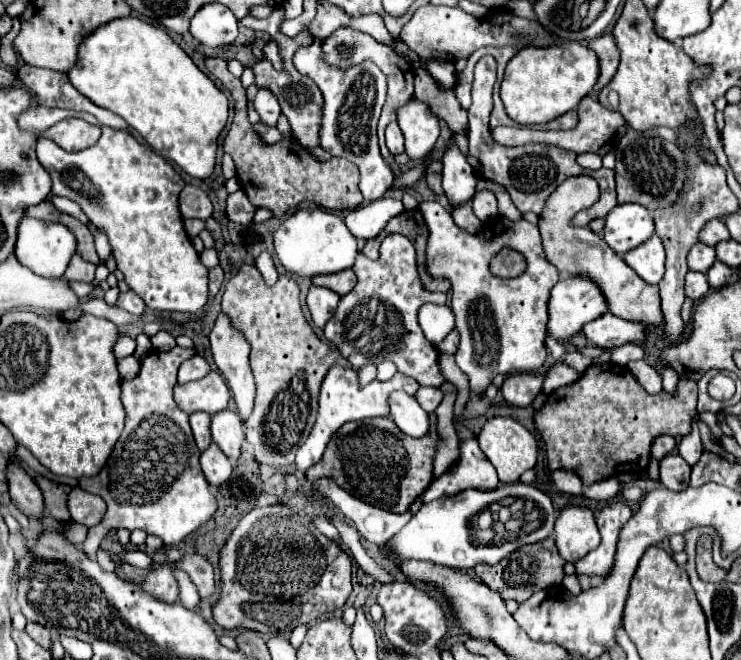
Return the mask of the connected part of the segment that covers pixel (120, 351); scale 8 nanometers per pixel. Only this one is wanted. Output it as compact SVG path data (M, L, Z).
M118 336L118 342L114 346L114 356L116 358L122 358L122 356L128 356L133 354L136 349L136 341L126 336Z

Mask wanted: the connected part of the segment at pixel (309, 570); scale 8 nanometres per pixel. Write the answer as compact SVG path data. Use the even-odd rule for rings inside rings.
M274 504L274 506L254 508L252 512L242 516L238 526L232 530L232 534L228 536L228 540L224 542L224 546L220 550L220 584L222 584L220 598L212 606L212 616L214 616L214 620L216 620L216 624L220 628L224 628L224 630L254 630L254 632L262 632L262 634L290 634L296 626L306 624L306 622L310 622L310 620L314 620L314 618L318 618L322 614L334 612L334 610L344 606L344 602L348 600L348 596L352 592L352 558L348 556L348 552L340 544L336 544L334 540L320 534L306 516L300 516L300 514L292 512L284 504Z

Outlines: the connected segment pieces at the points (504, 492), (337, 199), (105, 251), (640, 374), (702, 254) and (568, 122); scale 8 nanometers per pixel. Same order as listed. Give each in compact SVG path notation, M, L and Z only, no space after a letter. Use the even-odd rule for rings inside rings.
M522 482L516 484L502 484L496 490L490 492L482 492L482 490L464 490L456 496L448 496L448 498L438 498L432 500L428 504L422 504L422 508L412 516L412 520L392 538L388 540L384 546L394 554L394 560L430 560L434 564L442 564L448 568L456 568L456 570L472 570L476 564L496 564L500 562L500 558L504 558L506 554L510 554L512 550L524 546L524 544L534 544L540 542L544 538L552 536L554 530L554 522L556 522L556 510L552 506L552 500L548 498L548 494L544 494L542 490L538 490L536 486L528 486ZM506 496L514 496L514 498L524 498L524 500L534 500L536 506L544 512L544 526L540 526L536 532L530 532L522 538L518 538L516 542L506 542L502 546L484 546L472 540L470 534L470 520L472 516L480 514L482 510L486 510L492 502L498 502Z
M208 58L206 68L210 74L214 74L224 84L226 90L230 90L236 102L236 116L224 140L224 152L228 152L234 158L236 172L242 182L240 186L256 208L268 208L274 212L276 218L284 218L288 212L296 210L302 204L312 204L312 206L328 208L328 210L352 210L364 202L358 190L356 164L344 158L332 158L328 162L318 162L304 148L296 146L296 142L292 140L290 124L284 116L278 122L278 130L282 132L284 140L274 146L262 144L248 120L246 90L242 88L240 80L228 72L228 66L222 58Z
M94 228L94 236L96 236L96 252L98 252L100 260L106 262L110 258L110 254L112 254L112 250L108 246L108 238L104 238L104 234L100 230L96 230L96 228Z
M644 360L638 362L630 362L628 370L632 372L632 376L638 380L638 384L648 392L648 394L658 394L662 390L662 380L658 376L658 372L648 366Z
M698 242L696 246L692 246L692 250L688 252L688 268L706 274L710 270L710 266L714 264L716 256L714 256L714 248L706 246L702 242Z
M568 112L568 114L564 114L564 116L556 118L556 120L552 120L546 124L546 126L552 128L552 130L570 130L570 128L576 126L576 122L578 122L576 112Z

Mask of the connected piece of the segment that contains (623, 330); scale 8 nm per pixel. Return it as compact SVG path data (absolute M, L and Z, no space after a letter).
M610 312L588 322L582 328L582 334L586 336L586 340L590 340L600 348L616 348L628 342L640 342L644 338L644 332L646 328L642 324L626 322Z

